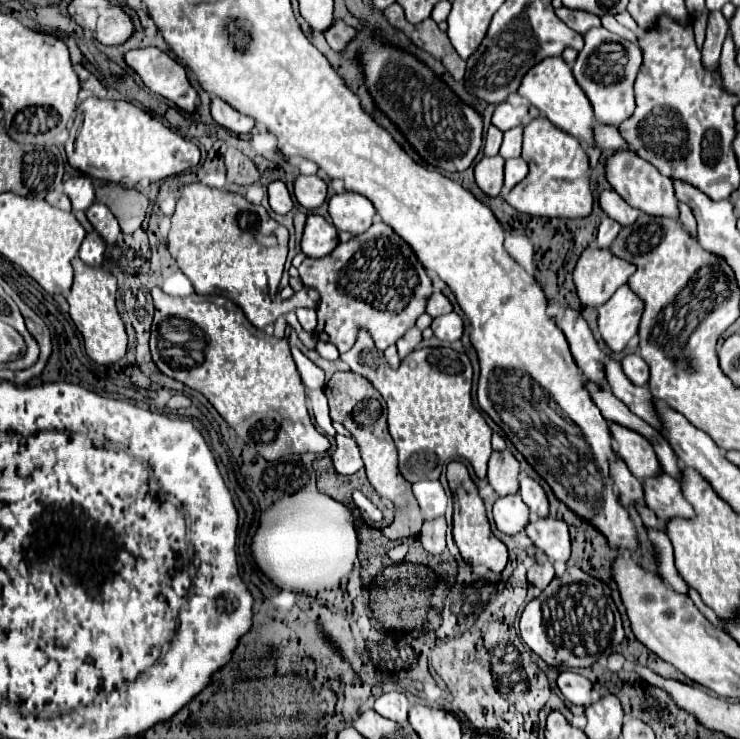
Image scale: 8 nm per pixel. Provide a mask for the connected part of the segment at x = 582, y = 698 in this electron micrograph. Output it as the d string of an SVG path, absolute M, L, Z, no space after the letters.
M563 671L557 677L557 687L563 693L563 697L573 703L573 705L589 705L589 693L591 693L591 681L583 675L571 673L571 671Z

